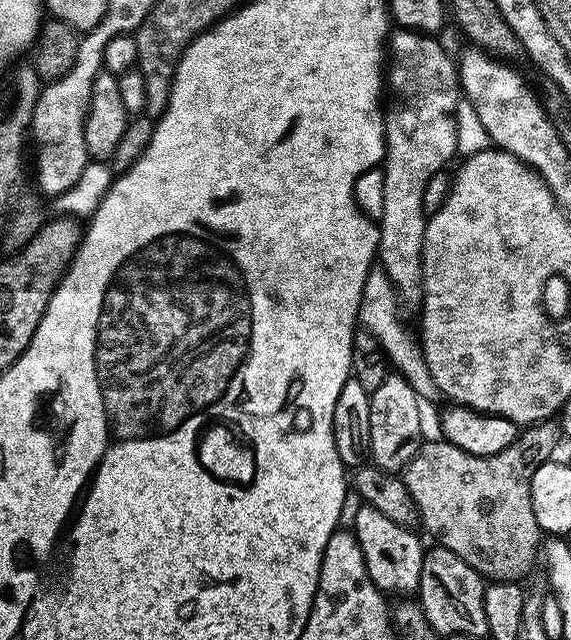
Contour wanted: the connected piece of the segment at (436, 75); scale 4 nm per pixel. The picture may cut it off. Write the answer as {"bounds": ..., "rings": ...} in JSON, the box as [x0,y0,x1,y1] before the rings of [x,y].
{"bounds":[378,30,462,308],"rings":[[[397,30],[390,39],[390,62],[386,67],[386,87],[390,92],[390,102],[386,107],[386,118],[384,120],[384,128],[386,129],[386,141],[388,142],[388,150],[382,164],[382,172],[384,171],[384,200],[380,203],[380,219],[378,218],[378,226],[380,229],[380,253],[378,256],[379,264],[382,270],[392,279],[396,292],[400,294],[401,300],[405,304],[408,303],[412,307],[419,308],[424,302],[424,238],[426,237],[426,229],[428,228],[428,220],[430,216],[426,213],[424,202],[426,201],[426,185],[430,185],[430,180],[434,178],[440,171],[445,170],[449,165],[448,162],[458,155],[458,125],[456,124],[456,110],[462,102],[462,86],[460,84],[460,72],[458,63],[455,58],[448,56],[448,51],[439,43],[440,39],[428,34],[421,34],[413,30]]]}

